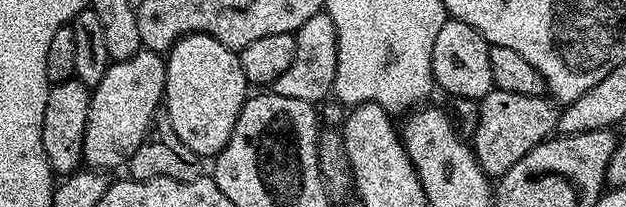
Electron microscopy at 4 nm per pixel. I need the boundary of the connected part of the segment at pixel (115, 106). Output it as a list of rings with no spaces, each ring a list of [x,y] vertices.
[[[142,50],[131,58],[110,63],[89,98],[83,161],[90,169],[110,170],[120,164],[128,165],[135,150],[139,150],[165,99],[165,61],[160,52]]]

